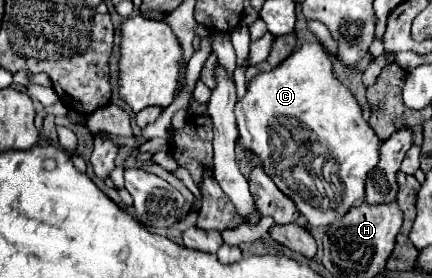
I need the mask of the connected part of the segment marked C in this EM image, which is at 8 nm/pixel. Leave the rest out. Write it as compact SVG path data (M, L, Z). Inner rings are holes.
M304 44L292 56L288 56L280 66L272 68L270 72L260 72L256 74L248 84L246 84L246 94L244 98L238 100L236 104L236 122L238 122L238 146L244 150L252 150L260 162L264 172L274 180L274 184L296 204L296 208L304 214L304 218L310 222L310 226L324 226L332 224L340 216L344 216L356 202L362 202L366 198L364 192L364 182L368 172L378 164L378 154L380 154L380 138L372 128L364 122L362 118L362 108L356 102L356 98L350 94L348 88L344 88L334 76L332 76L332 64L328 54L320 44ZM280 118L296 118L306 130L310 130L316 138L318 144L328 148L328 158L322 166L320 174L314 174L316 178L296 178L296 162L294 156L284 150L284 154L278 154L280 158L274 158L272 154L272 124Z

